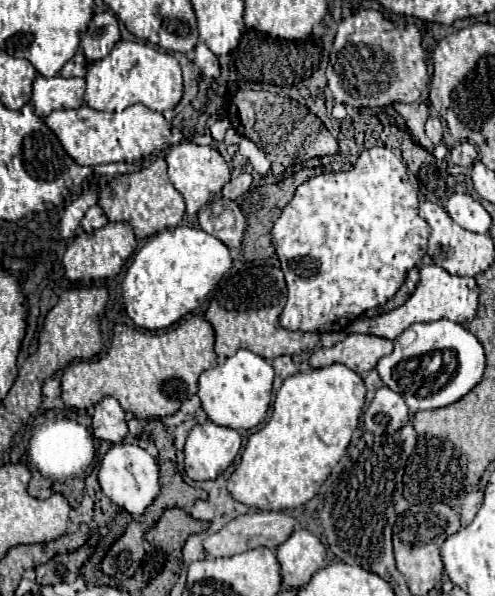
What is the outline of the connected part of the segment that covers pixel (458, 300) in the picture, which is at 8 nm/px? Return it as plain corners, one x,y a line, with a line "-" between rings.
428,264
420,268
420,284
400,308
386,312
382,316
376,316
376,318
356,318
346,328
346,332
348,334
372,334
372,336
394,340
414,322
434,322
434,320
446,318
458,324
466,324
476,316
476,306
478,306
478,286
474,278
450,276
444,268
436,264

